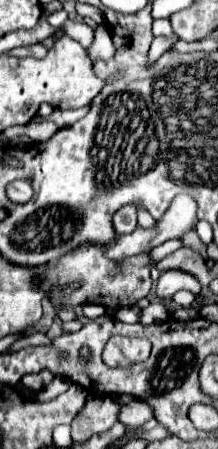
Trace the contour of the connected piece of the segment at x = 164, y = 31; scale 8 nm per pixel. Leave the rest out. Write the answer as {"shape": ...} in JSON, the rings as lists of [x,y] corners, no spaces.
{"shape":[[[155,19],[153,21],[153,35],[155,37],[173,37],[173,27],[169,19]]]}

